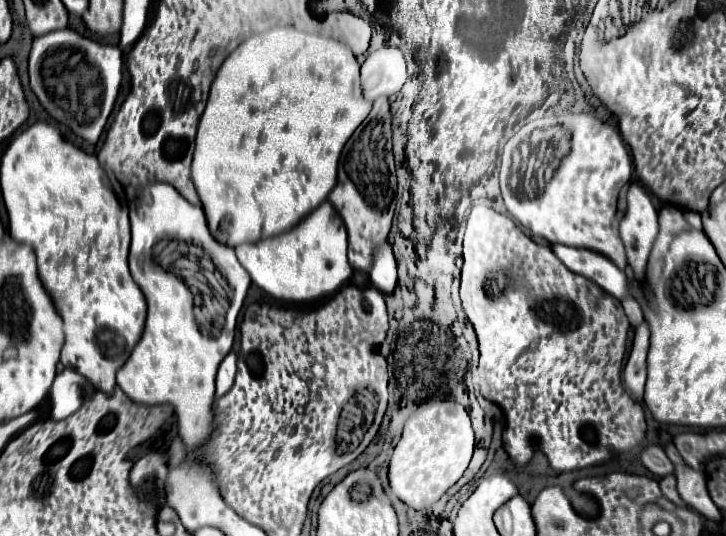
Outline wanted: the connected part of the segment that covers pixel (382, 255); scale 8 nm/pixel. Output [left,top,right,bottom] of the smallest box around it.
[370,243,398,295]

